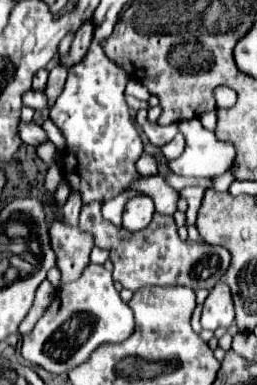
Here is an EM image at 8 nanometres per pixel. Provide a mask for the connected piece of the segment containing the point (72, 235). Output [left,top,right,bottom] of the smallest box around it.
[50,221,94,281]

